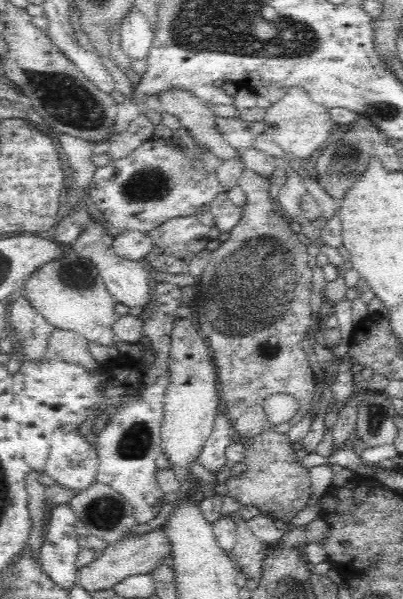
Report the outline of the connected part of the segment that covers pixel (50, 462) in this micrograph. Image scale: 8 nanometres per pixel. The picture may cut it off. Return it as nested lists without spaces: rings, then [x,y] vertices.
[[[77,430],[69,434],[55,434],[54,438],[48,441],[49,456],[45,463],[44,470],[46,474],[55,480],[56,484],[62,486],[65,490],[70,490],[74,496],[79,496],[81,492],[89,490],[91,486],[98,482],[99,461],[96,450],[89,445],[84,438],[77,435]]]

